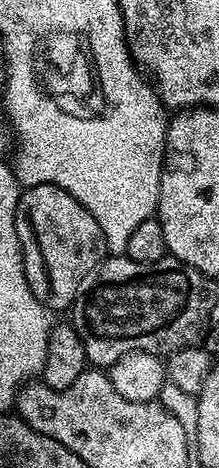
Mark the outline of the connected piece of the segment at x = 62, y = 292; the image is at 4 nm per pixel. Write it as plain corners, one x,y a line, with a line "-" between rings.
38,184
21,189
20,203
16,205
16,235
24,257
28,287
34,296
38,296
41,304
52,312
75,304
76,297
85,293
106,257
98,220
94,220
94,216
90,216
90,212
86,212
86,208
82,208
74,196
70,196
70,192
54,184

